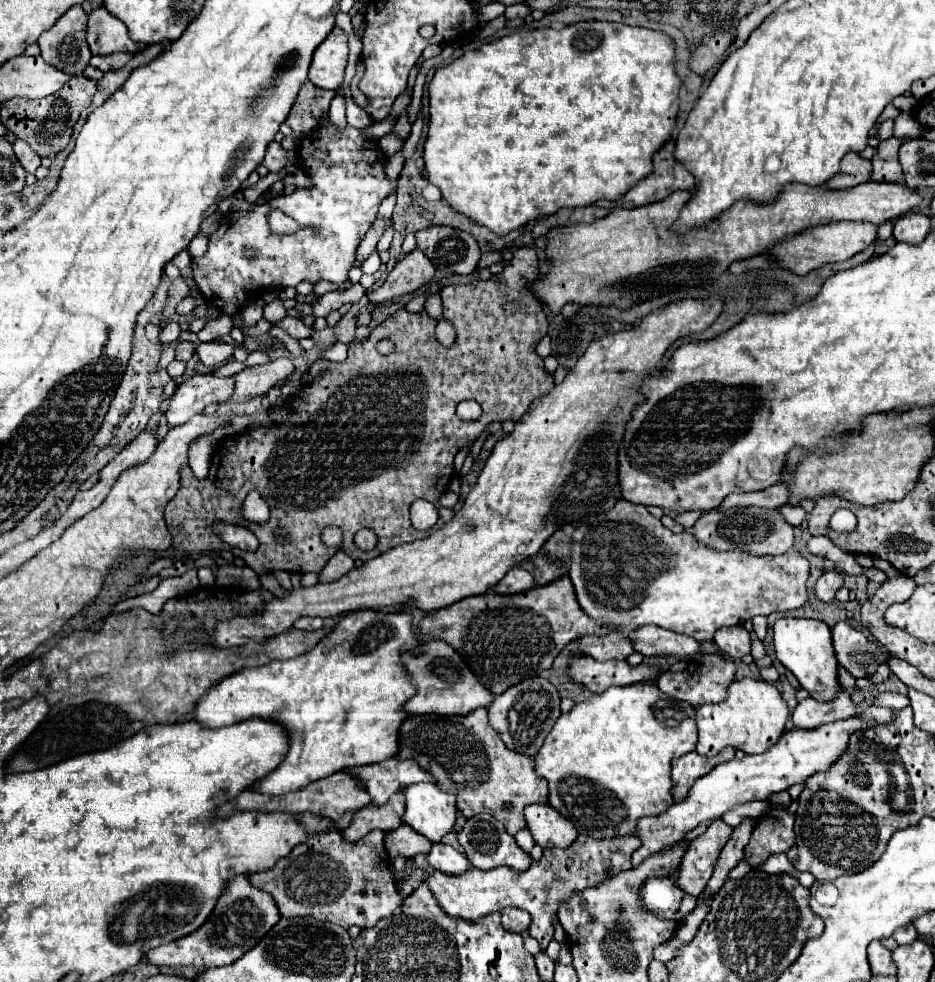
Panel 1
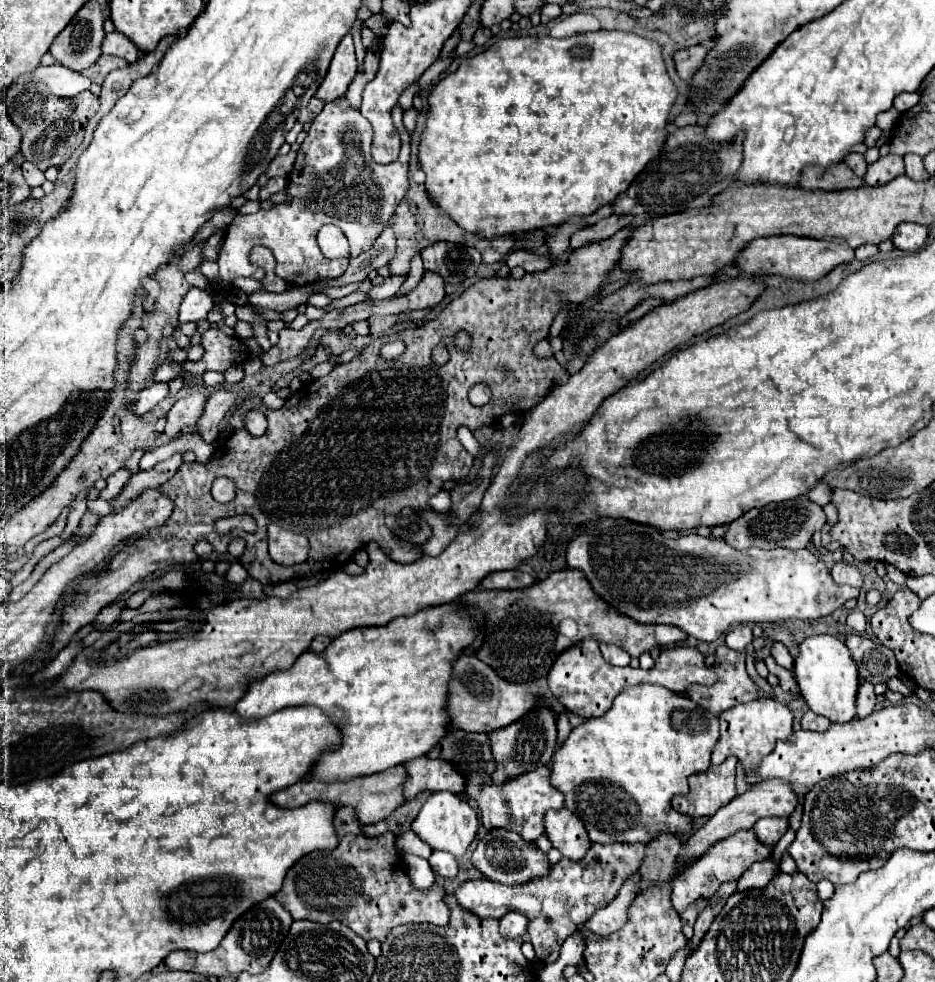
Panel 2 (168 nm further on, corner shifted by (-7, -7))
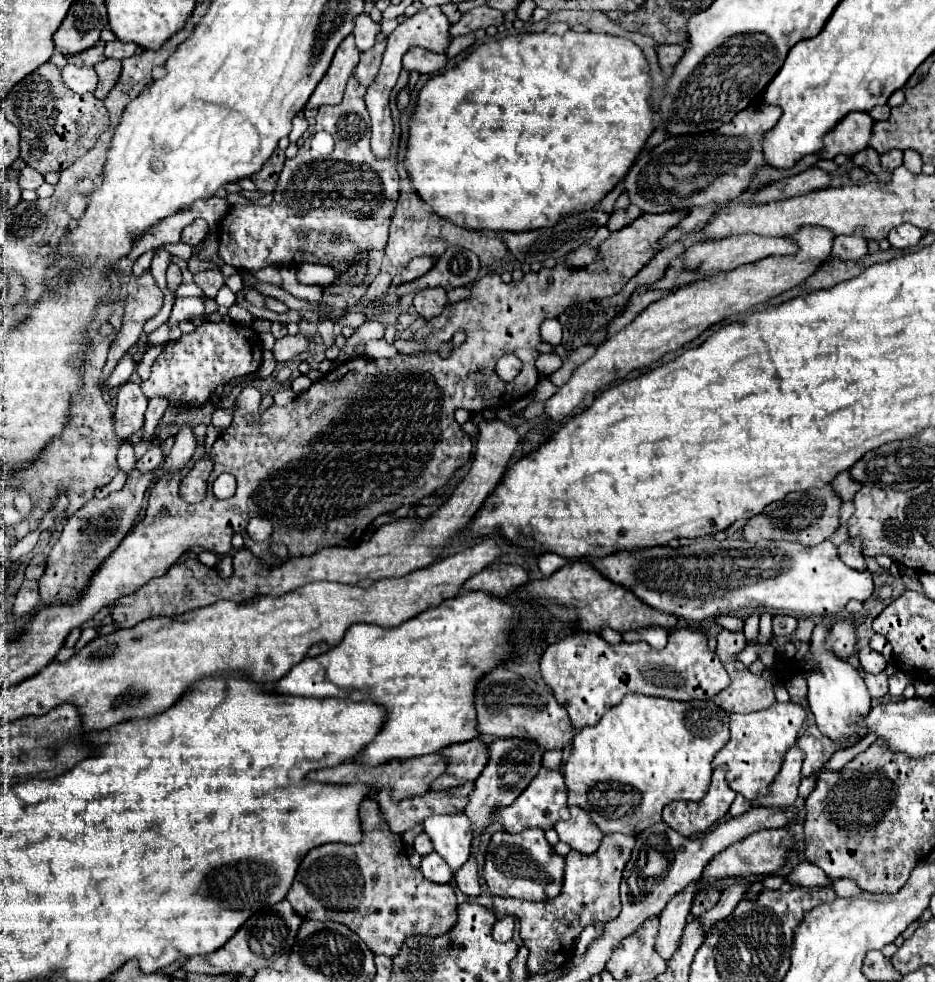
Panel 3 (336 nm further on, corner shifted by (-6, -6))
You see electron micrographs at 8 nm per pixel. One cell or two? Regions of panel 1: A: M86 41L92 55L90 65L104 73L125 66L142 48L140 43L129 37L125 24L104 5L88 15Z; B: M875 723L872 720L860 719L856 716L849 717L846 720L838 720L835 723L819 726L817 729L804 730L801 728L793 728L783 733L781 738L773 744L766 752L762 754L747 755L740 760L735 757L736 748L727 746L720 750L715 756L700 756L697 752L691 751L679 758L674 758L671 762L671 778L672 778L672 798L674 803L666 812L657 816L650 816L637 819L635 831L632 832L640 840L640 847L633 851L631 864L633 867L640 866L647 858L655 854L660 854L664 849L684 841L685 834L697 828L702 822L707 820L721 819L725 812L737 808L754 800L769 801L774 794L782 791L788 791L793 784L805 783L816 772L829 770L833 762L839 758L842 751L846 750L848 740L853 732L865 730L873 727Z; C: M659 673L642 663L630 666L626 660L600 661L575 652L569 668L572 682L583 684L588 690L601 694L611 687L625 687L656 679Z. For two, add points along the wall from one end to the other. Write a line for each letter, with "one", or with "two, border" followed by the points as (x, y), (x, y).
A: two, border (132, 55), (129, 52), (116, 52), (105, 56), (92, 56)
B: two, border (735, 758), (719, 763), (701, 775), (690, 786), (683, 799), (674, 803)
C: one

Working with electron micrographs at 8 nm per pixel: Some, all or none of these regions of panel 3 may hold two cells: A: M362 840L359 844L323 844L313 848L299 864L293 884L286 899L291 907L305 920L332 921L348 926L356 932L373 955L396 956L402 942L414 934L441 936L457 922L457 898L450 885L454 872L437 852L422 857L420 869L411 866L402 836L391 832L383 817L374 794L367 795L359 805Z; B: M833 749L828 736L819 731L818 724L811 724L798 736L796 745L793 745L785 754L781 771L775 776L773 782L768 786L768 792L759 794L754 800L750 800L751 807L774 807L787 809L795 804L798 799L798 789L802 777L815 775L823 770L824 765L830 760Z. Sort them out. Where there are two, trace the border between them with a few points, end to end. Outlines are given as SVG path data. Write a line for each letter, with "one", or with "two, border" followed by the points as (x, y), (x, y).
A: two, border (420, 869), (432, 881), (450, 883)
B: two, border (797, 745), (803, 753), (801, 762), (802, 776)

